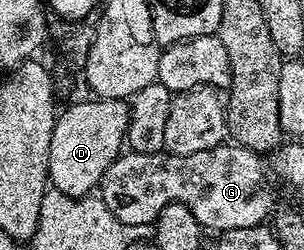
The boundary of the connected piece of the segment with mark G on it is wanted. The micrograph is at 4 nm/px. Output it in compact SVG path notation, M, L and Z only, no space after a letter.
M221 143L214 149L197 151L187 157L167 151L160 153L126 151L104 171L100 184L100 198L119 221L130 225L154 225L164 207L177 204L188 207L188 211L196 215L196 219L206 231L210 229L225 231L236 227L261 225L271 216L270 208L274 205L274 193L270 190L270 181L266 178L266 165L262 161L265 161L263 154L245 149L237 143Z

